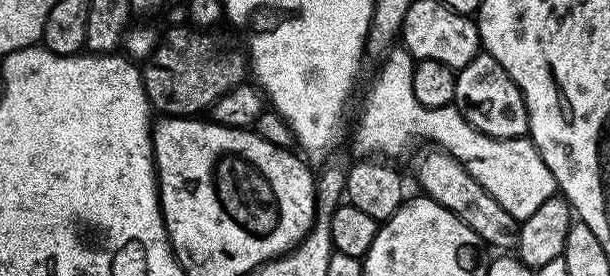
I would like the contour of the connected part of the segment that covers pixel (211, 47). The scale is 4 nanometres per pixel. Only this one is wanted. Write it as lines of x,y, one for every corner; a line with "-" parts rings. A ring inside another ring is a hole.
194,26
171,28
159,37
153,54
142,61
141,71
145,94
156,113
163,116
203,114
215,101
249,76
249,56
237,41
227,41
219,30

